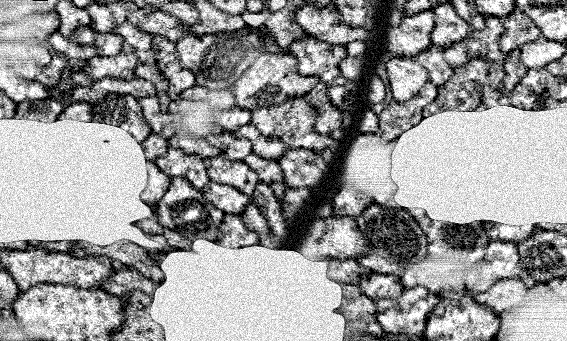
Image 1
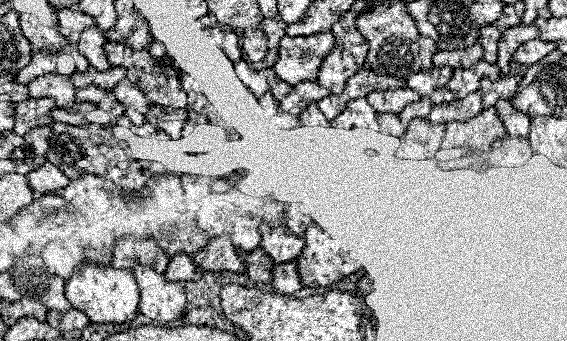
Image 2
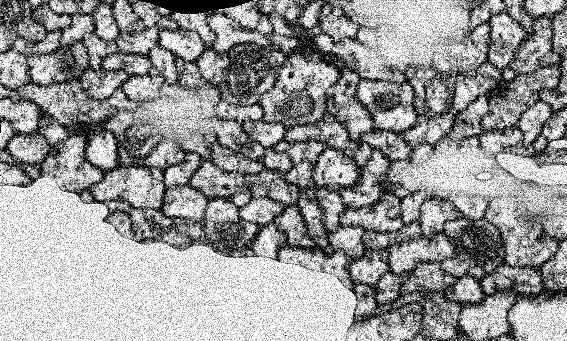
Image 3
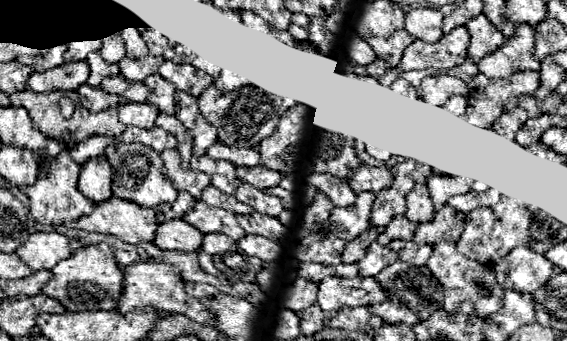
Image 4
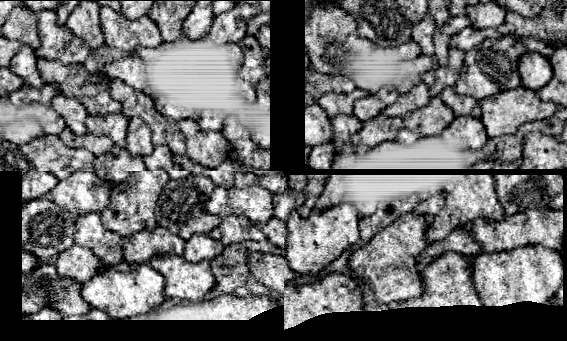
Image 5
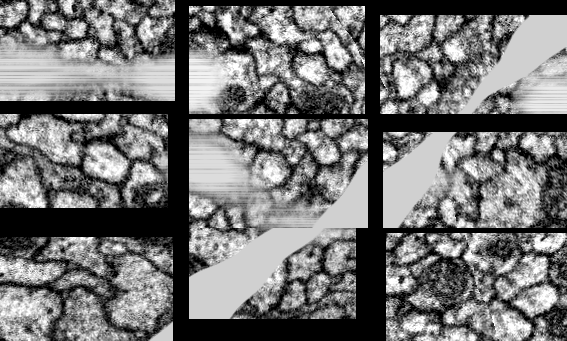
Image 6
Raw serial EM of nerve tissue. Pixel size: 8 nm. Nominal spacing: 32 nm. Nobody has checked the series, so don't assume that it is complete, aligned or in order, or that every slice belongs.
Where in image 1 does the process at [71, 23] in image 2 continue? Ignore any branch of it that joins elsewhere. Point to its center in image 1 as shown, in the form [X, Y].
[536, 55]

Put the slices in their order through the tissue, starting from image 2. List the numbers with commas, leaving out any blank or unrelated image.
2, 3, 5, 4, 6, 1

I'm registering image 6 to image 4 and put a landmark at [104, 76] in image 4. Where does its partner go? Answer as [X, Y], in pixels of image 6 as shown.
[44, 13]

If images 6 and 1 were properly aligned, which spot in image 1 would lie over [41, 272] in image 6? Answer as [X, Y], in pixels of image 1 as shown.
[89, 272]

